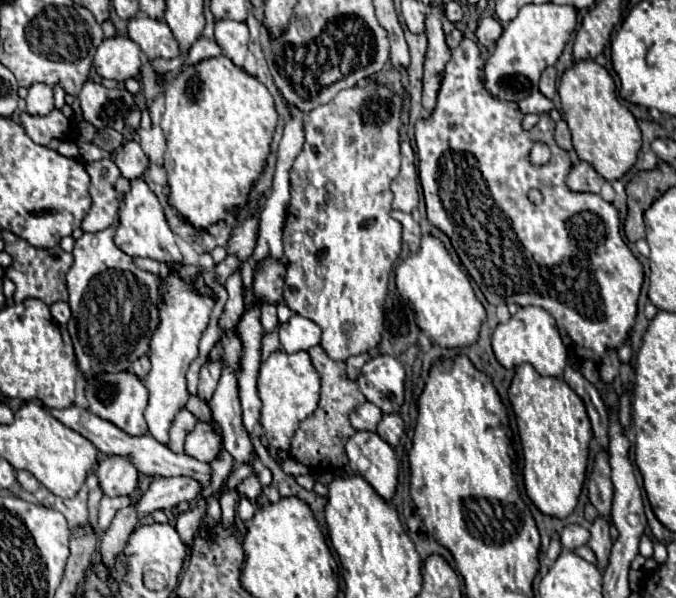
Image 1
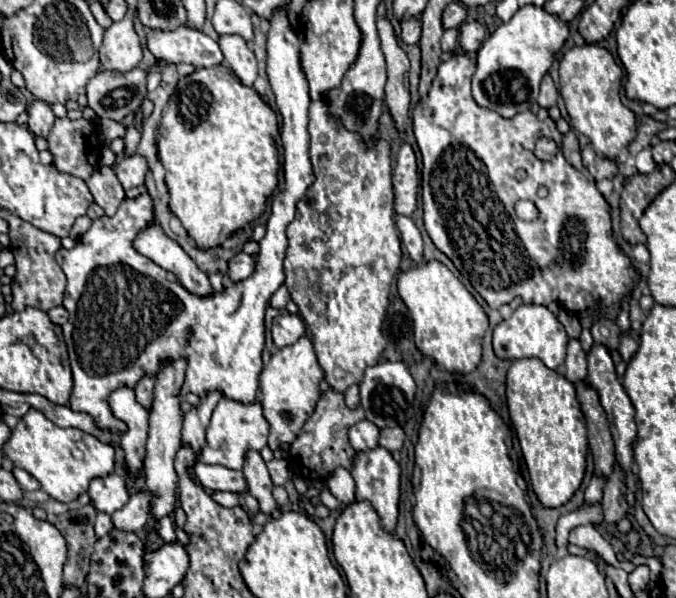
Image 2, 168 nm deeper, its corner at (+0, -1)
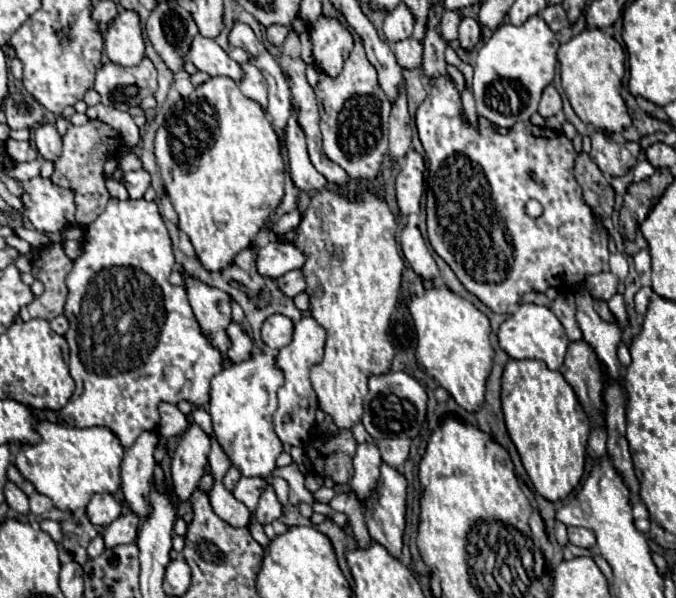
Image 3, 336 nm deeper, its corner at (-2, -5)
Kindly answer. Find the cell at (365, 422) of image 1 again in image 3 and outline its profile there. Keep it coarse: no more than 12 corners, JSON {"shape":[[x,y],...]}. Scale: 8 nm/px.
{"shape":[[358,444],[350,488],[364,500],[380,476],[376,444]]}

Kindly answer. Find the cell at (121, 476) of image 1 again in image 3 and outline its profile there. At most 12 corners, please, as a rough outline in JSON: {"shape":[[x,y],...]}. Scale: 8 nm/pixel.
{"shape":[[94,494],[86,514],[96,526],[112,524],[122,512],[112,494]]}

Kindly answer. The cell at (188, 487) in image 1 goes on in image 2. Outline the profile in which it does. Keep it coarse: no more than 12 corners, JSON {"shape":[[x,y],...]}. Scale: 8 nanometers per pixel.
{"shape":[[136,492],[112,514],[116,530],[138,532],[150,518],[150,494]]}

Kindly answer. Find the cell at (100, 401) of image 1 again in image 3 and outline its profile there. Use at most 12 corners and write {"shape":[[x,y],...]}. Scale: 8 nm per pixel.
{"shape":[[146,430],[122,460],[122,492],[148,516],[158,438]]}

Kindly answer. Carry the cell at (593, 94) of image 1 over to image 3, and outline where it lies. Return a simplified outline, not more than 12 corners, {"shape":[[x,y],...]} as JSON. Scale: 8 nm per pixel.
{"shape":[[588,28],[560,46],[564,94],[606,134],[632,124],[624,50]]}

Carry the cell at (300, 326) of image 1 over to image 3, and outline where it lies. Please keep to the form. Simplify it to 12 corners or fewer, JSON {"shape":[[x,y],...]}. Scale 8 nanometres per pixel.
{"shape":[[280,314],[262,326],[262,340],[276,350],[288,346],[294,322]]}

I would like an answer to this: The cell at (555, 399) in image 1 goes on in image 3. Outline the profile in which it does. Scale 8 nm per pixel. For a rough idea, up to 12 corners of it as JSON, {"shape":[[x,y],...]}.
{"shape":[[510,360],[508,434],[540,496],[583,477],[590,424],[560,372]]}

